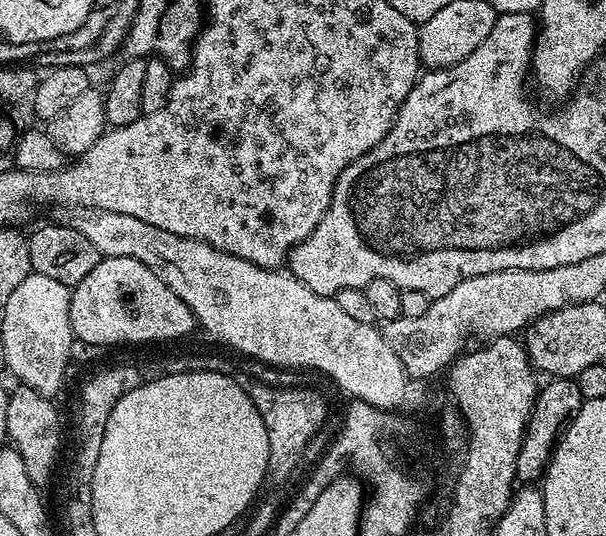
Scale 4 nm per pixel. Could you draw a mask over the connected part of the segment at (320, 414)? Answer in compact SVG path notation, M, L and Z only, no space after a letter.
M267 384L248 385L251 403L265 424L266 436L269 439L269 464L267 480L270 484L281 484L287 481L298 466L311 436L318 432L327 416L327 404L317 392L307 388L283 388Z

